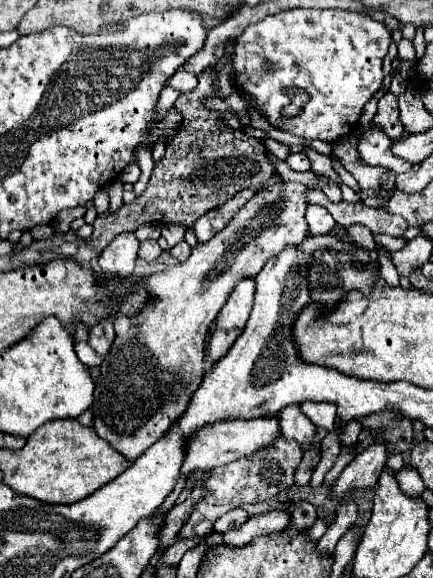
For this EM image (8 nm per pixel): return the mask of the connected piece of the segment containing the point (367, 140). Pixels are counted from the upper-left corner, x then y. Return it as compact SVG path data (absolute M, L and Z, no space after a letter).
M371 126L359 138L359 154L361 154L363 162L367 162L371 166L385 166L385 168L393 170L395 174L399 174L403 170L411 170L411 164L393 156L389 148L391 148L391 138L387 138L387 134L383 134L383 130L379 130L379 126Z

